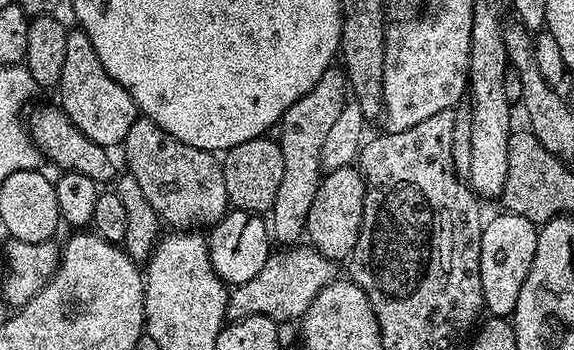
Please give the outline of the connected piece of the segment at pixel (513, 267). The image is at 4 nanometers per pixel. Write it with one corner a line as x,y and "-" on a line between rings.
500,212
497,218
483,223
480,232
480,275
484,310
489,315
507,319
516,311
518,292
530,276
530,264
534,264
534,252
538,248
538,226
526,216

